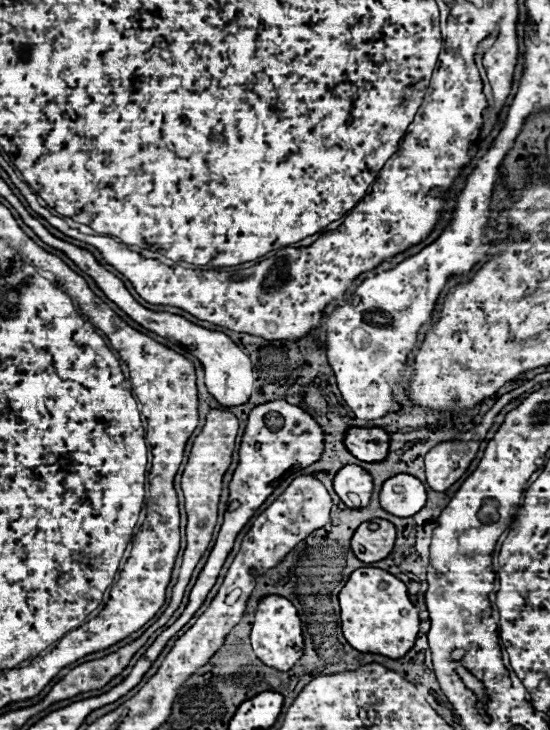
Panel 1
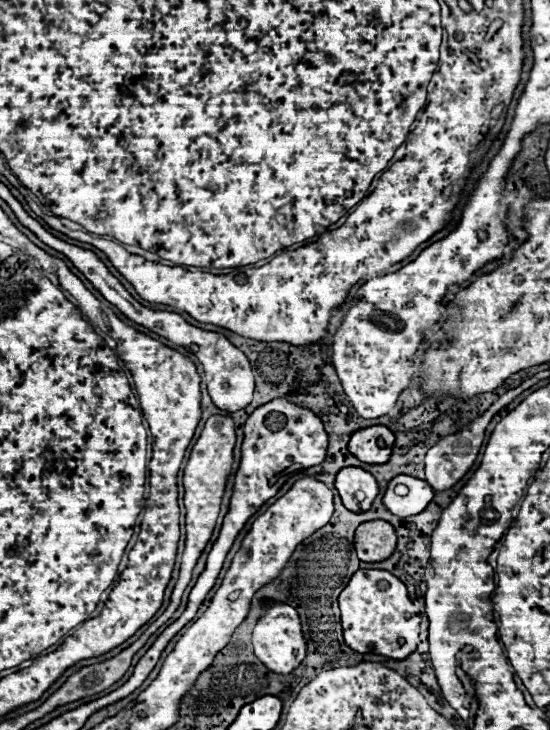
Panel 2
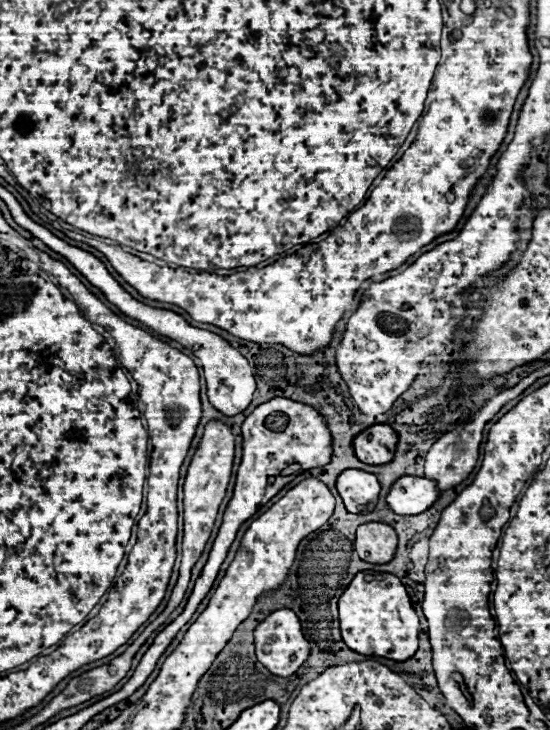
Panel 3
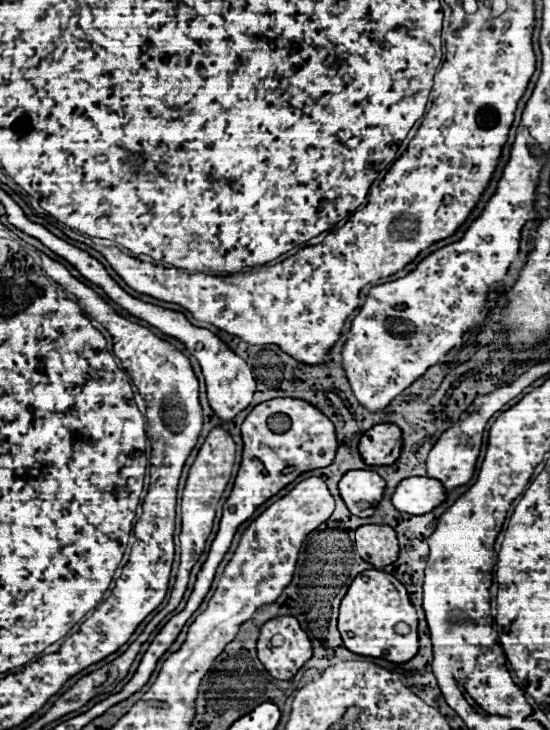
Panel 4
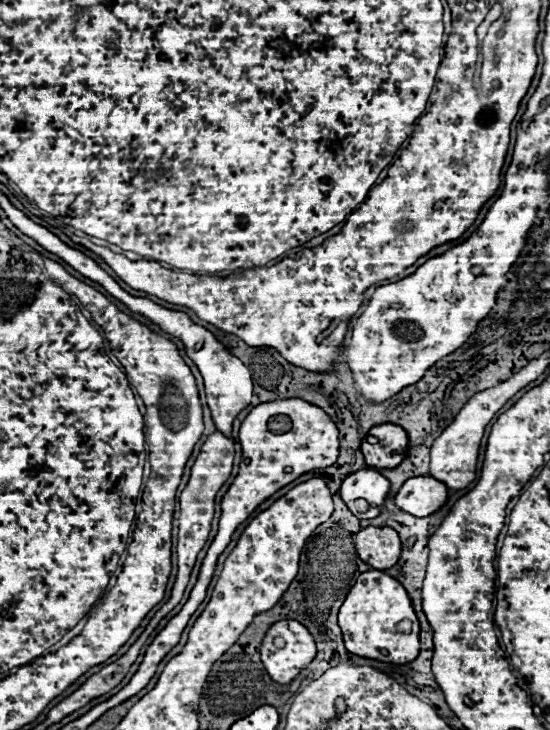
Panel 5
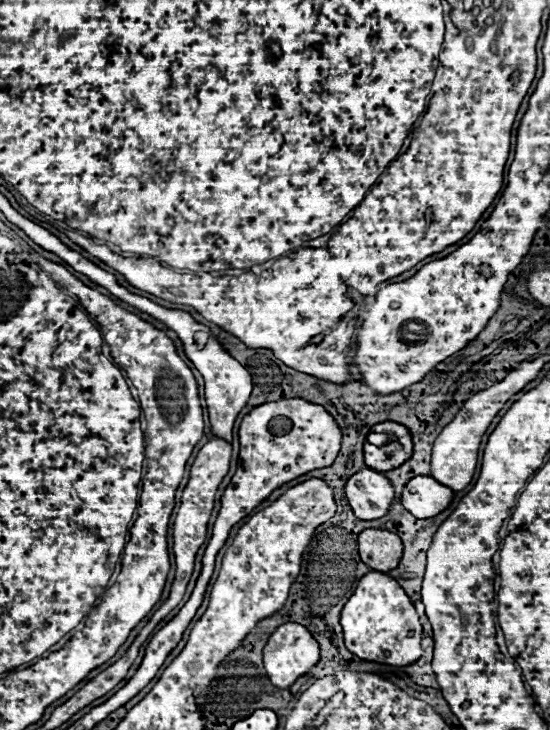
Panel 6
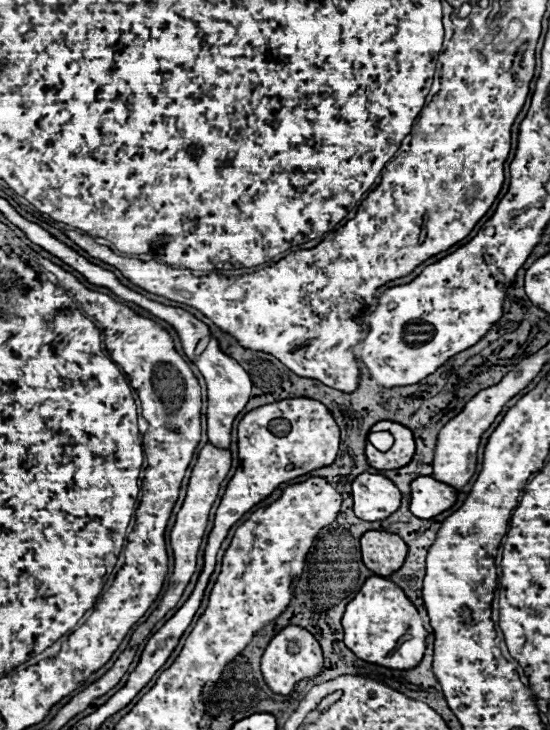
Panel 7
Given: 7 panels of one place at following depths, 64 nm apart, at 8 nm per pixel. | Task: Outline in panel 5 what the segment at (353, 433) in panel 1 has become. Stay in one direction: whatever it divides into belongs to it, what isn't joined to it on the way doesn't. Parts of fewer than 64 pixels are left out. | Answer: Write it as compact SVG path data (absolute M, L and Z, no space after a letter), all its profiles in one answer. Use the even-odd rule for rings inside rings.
M378 424L370 430L378 438L378 444L362 442L362 454L370 468L394 468L406 458L408 434L398 424Z

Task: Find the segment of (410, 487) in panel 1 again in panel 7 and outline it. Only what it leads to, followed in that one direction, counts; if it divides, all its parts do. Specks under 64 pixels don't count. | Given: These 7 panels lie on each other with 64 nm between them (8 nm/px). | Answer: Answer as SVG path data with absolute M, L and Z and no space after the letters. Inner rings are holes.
M422 476L412 482L412 500L410 500L410 512L418 518L430 520L444 510L452 508L456 502L458 490L452 486L434 480L432 476Z

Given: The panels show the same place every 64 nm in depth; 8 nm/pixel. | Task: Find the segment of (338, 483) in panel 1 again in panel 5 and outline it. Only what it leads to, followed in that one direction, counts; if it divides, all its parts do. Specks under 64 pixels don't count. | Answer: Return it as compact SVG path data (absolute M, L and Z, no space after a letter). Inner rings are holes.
M364 468L346 476L340 492L354 516L370 520L380 514L390 492L390 482L378 470Z

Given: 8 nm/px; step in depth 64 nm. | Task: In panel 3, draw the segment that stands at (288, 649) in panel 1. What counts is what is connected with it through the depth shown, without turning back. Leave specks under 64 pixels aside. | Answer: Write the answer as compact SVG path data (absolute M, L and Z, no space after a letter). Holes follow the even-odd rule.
M276 610L272 612L260 626L254 630L254 642L256 642L256 656L258 660L274 674L280 678L292 676L308 658L310 654L310 644L306 636L302 634L300 620L292 610Z

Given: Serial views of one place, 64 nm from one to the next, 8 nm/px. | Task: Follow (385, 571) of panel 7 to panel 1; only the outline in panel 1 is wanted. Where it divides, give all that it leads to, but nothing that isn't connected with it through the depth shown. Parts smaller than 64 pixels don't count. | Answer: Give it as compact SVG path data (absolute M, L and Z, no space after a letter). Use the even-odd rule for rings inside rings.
M368 520L362 522L352 536L352 550L362 562L380 562L384 560L396 540L396 528L386 520Z

